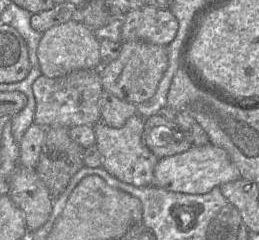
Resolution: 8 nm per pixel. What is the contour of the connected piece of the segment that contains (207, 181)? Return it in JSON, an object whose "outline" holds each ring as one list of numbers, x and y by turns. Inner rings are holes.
{"outline":[[211,143,159,159,153,172,152,186,185,194,206,194,214,187,240,179,237,167,227,152]]}

